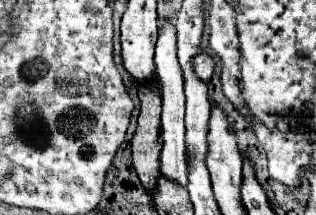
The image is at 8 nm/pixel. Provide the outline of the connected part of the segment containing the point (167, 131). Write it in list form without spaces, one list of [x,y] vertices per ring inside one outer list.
[[[169,19],[165,25],[159,27],[159,39],[155,47],[155,69],[163,93],[163,115],[161,115],[161,137],[163,137],[163,151],[161,151],[161,173],[169,179],[175,179],[179,185],[185,187],[187,181],[187,165],[185,165],[185,95],[183,95],[183,73],[177,61],[177,33],[175,21]]]

